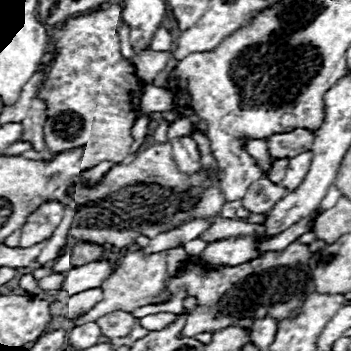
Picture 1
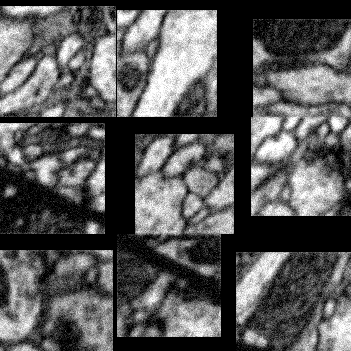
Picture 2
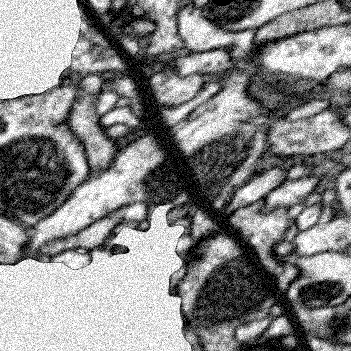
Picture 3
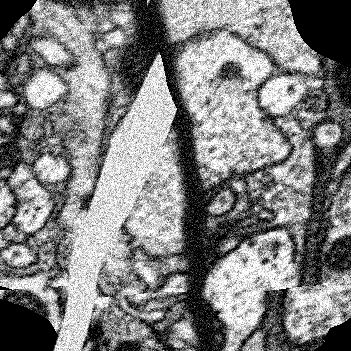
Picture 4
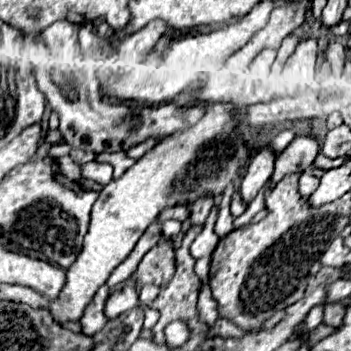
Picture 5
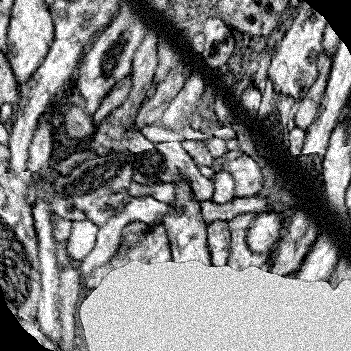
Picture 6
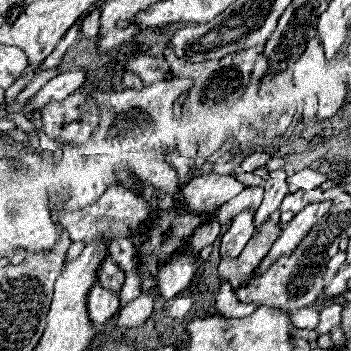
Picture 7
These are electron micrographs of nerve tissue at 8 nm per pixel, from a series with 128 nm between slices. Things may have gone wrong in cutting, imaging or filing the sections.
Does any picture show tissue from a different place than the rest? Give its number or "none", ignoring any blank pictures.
4

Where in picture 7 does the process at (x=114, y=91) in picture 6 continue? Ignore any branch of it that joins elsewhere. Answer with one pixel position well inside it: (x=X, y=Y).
(x=150, y=70)

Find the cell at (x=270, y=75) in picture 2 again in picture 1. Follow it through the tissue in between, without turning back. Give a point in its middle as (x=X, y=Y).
(x=337, y=133)

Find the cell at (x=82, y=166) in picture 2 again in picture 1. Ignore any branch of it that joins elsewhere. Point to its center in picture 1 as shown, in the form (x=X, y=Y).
(x=185, y=152)

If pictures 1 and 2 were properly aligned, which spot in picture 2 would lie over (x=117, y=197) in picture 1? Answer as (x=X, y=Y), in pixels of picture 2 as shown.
(x=297, y=261)

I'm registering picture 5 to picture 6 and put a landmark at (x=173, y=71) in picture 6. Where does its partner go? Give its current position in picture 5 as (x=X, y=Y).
(x=241, y=99)

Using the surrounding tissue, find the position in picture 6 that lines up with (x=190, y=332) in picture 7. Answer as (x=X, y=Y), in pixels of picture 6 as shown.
(x=321, y=254)

